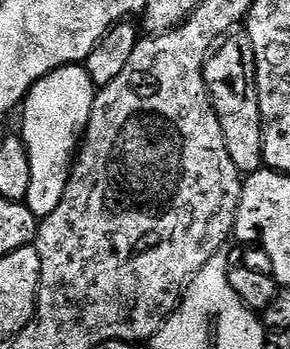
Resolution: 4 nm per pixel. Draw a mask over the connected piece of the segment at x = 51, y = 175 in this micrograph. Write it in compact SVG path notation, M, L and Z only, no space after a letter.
M83 64L64 65L46 75L24 99L22 136L30 155L30 191L26 204L38 219L48 217L50 211L54 211L58 203L62 203L68 177L72 174L72 162L84 131L88 128L97 92L97 86L92 84Z

